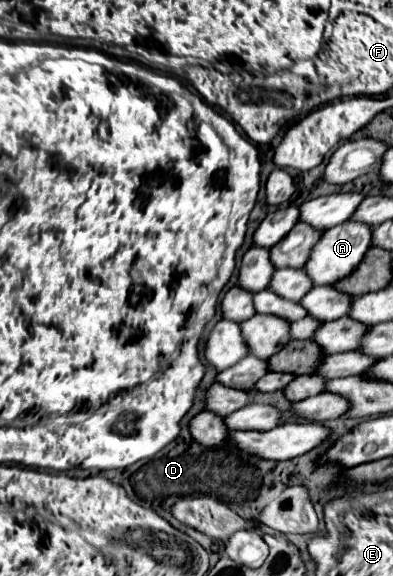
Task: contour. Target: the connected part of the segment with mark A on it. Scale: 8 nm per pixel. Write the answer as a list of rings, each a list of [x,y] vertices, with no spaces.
[[[346,221],[344,225],[336,225],[332,229],[328,229],[324,233],[324,237],[316,243],[316,247],[310,253],[308,263],[304,265],[304,269],[308,273],[312,273],[312,279],[316,279],[316,285],[324,285],[324,283],[338,283],[346,277],[350,277],[358,265],[362,263],[362,259],[366,257],[368,249],[372,249],[372,233],[376,227],[366,225],[362,221]]]

